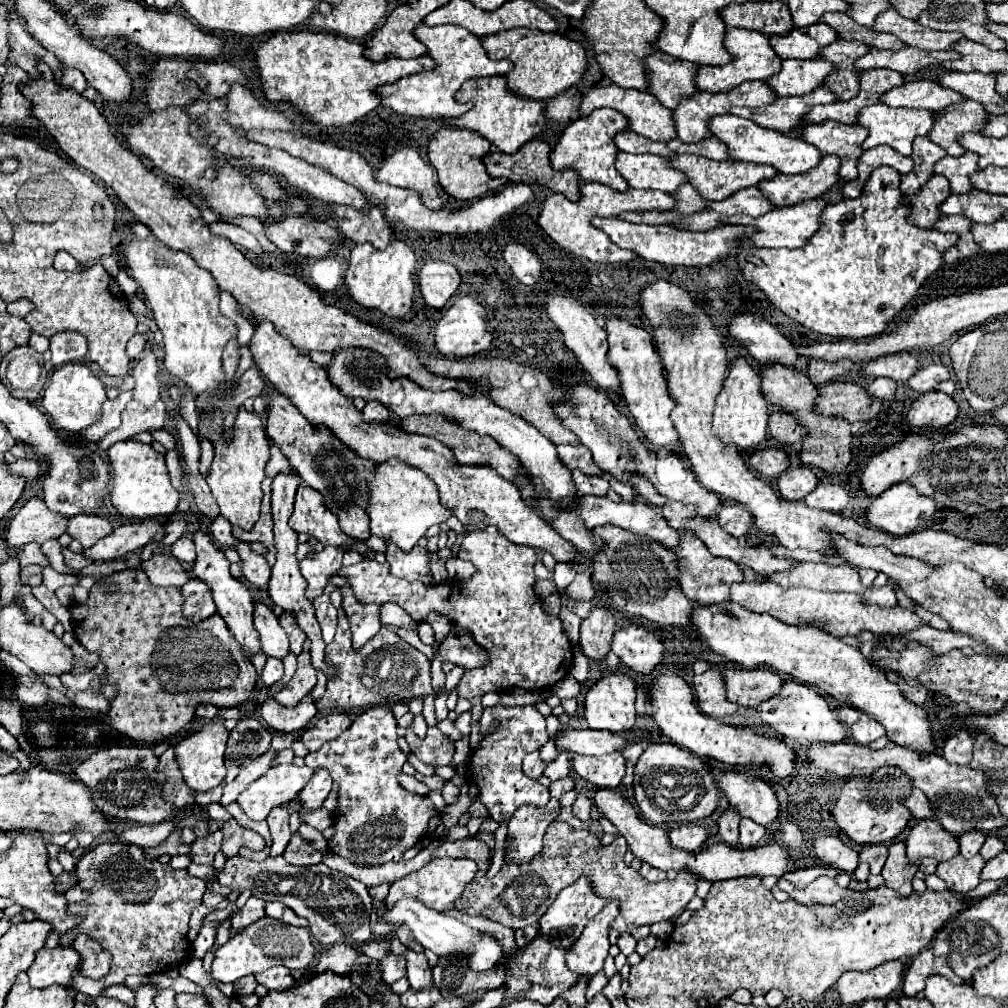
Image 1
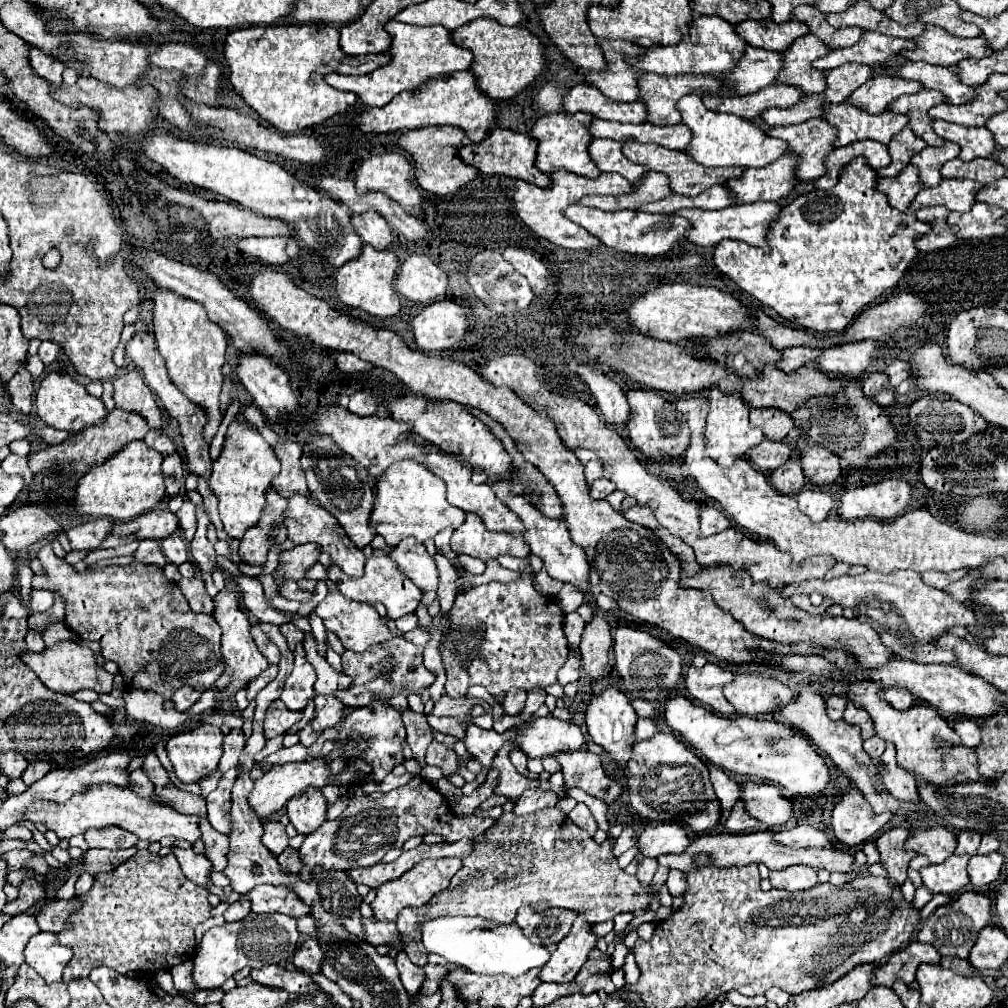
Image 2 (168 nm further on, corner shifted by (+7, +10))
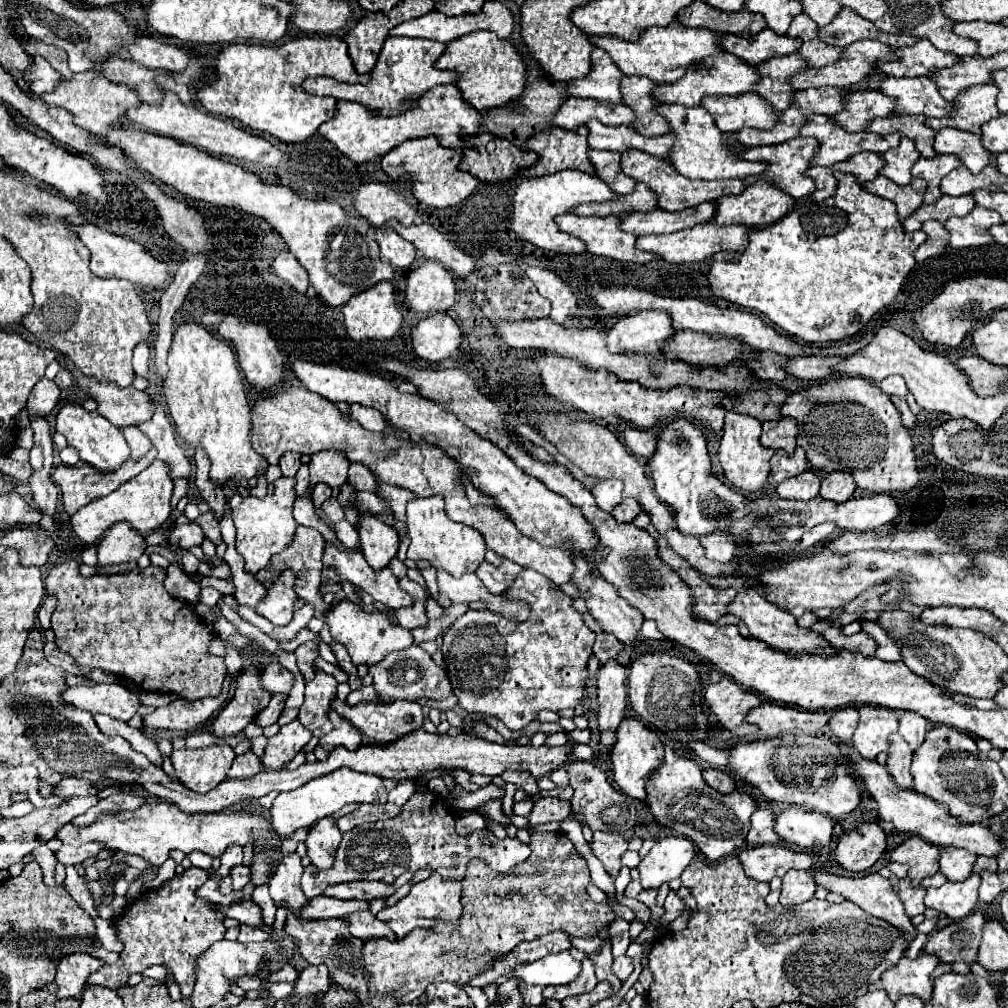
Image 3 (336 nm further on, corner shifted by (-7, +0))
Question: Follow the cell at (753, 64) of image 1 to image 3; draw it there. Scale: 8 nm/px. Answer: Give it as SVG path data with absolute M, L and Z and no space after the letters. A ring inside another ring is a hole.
M679 23L669 27L649 27L639 33L635 41L625 41L615 35L587 35L591 45L601 47L613 59L613 63L623 71L623 75L639 75L647 77L655 83L673 83L683 77L685 69L707 55L715 55L721 51L717 47L717 35L707 29L691 29Z

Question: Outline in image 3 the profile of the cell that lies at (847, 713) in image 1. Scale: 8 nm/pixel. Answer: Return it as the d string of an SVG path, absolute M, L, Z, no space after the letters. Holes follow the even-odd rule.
M843 707L833 711L829 727L831 733L841 741L841 743L851 743L851 735L855 733L855 727L859 723L859 715L855 707Z

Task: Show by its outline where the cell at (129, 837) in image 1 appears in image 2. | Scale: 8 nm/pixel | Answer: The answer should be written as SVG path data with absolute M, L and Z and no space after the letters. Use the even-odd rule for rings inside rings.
M103 827L103 829L91 829L85 833L85 841L89 847L105 847L105 849L129 849L139 839L133 837L125 829L119 827Z

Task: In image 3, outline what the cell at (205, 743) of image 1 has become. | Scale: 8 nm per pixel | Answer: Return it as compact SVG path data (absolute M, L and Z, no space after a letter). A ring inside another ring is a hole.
M225 743L207 747L207 749L187 749L187 747L183 747L183 749L177 749L177 751L171 753L171 761L173 761L173 767L175 767L177 779L195 793L207 793L207 791L215 789L221 781L225 781L233 759L235 759L235 751L233 751L233 747L229 747Z

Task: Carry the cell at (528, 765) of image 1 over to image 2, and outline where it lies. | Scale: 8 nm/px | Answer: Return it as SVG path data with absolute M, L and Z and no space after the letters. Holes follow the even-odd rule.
M513 749L513 753L509 753L509 757L511 757L511 763L517 767L517 771L519 771L521 775L533 777L533 773L527 769L527 755L525 755L525 751Z

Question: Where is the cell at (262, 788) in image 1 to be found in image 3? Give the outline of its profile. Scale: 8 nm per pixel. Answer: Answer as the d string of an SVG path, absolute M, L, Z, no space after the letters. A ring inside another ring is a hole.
M341 767L325 777L305 783L303 787L295 789L295 791L279 793L271 807L271 821L279 835L289 837L299 827L311 827L315 821L335 813L337 809L341 809L343 805L349 805L349 803L379 803L379 805L387 803L387 789L383 785L383 779L377 775L371 775L371 773L357 773L347 767Z

